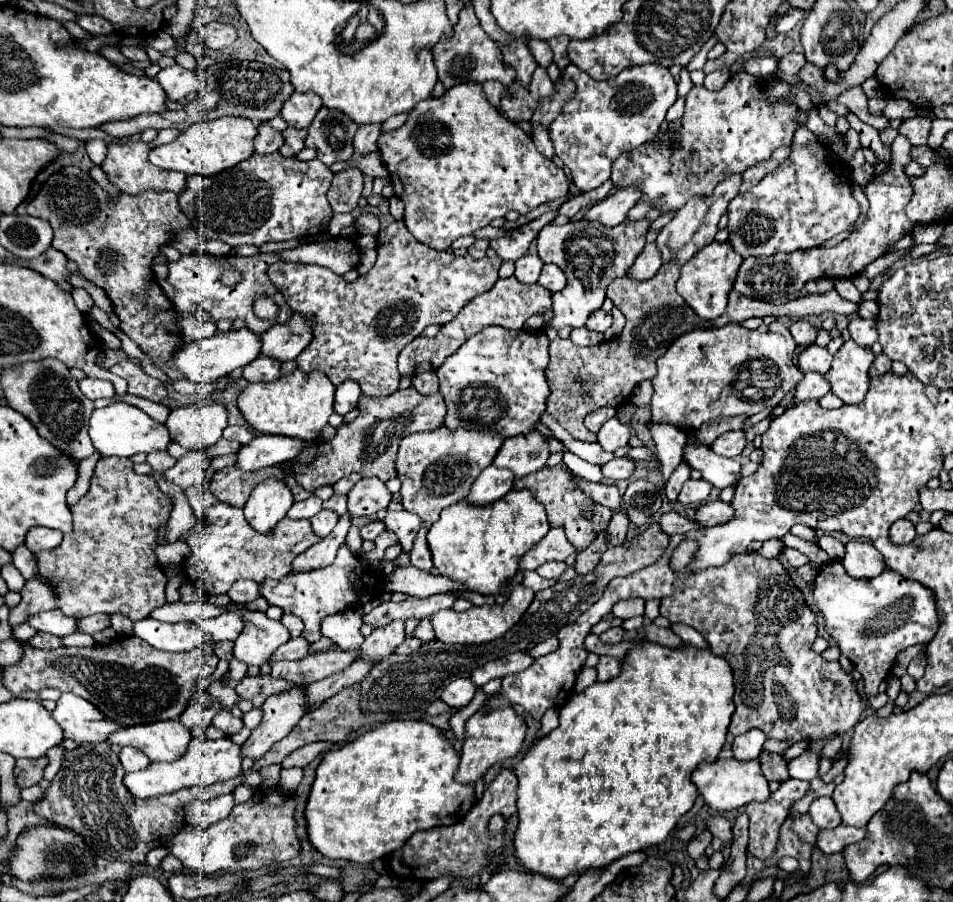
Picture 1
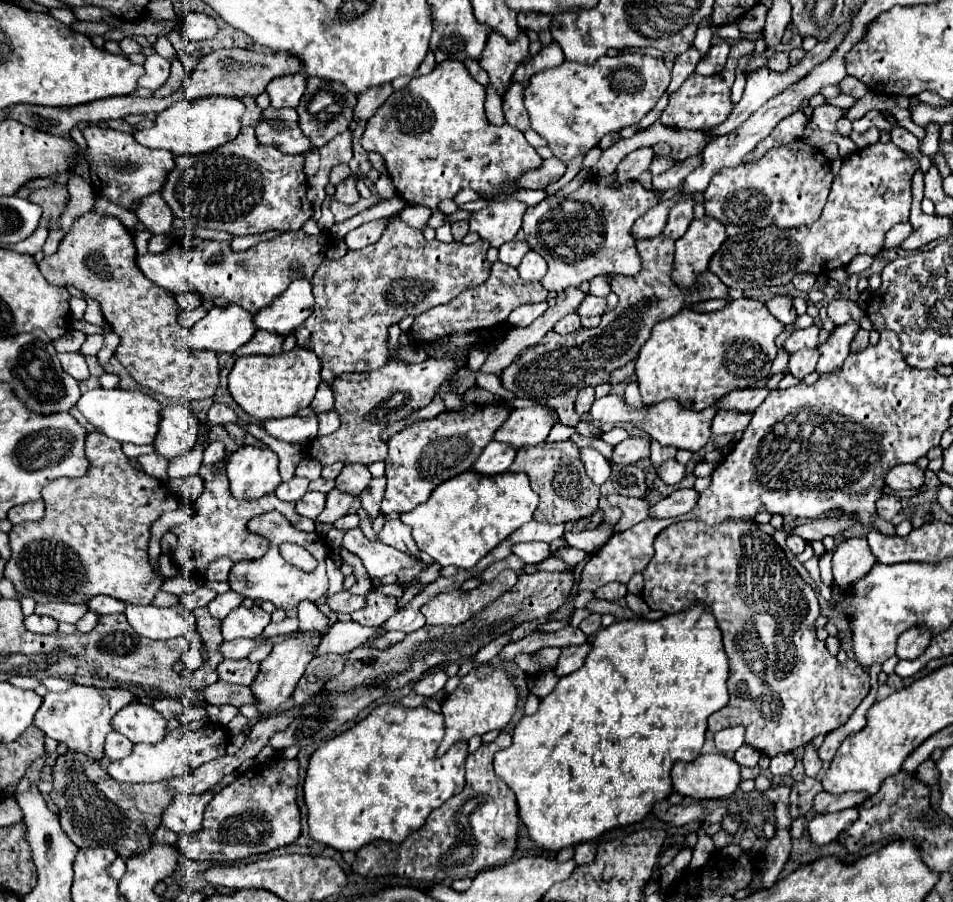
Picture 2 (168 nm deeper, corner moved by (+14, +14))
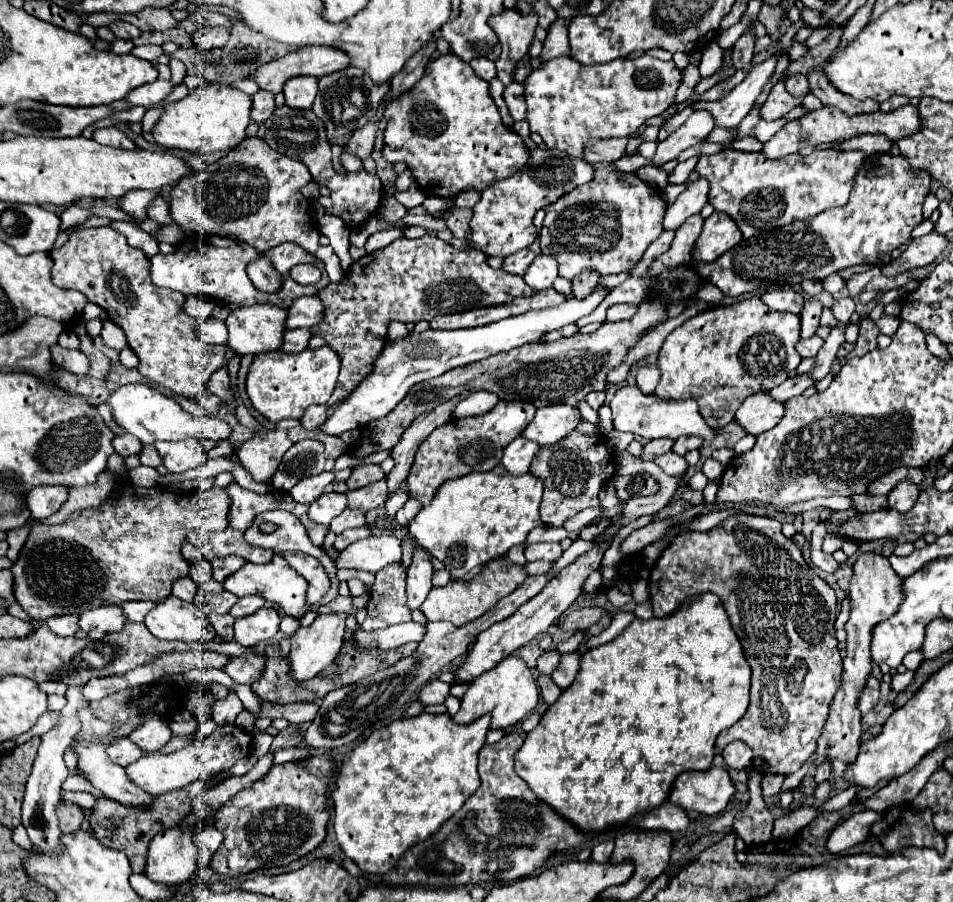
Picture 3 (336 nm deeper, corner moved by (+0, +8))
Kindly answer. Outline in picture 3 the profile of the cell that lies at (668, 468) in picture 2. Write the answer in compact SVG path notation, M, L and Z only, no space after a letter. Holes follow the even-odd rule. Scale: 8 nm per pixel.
M668 451L666 455L658 455L658 459L654 459L654 463L668 475L684 475L688 469L688 463L684 461L684 457L676 455L674 451Z

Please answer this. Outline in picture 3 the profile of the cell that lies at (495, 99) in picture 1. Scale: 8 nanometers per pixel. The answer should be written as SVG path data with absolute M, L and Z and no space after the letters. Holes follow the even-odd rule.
M476 57L476 59L470 63L470 67L472 67L474 73L476 73L480 79L484 79L484 81L490 81L492 77L496 77L496 67L494 67L494 63L492 63L490 59L486 59L486 57Z

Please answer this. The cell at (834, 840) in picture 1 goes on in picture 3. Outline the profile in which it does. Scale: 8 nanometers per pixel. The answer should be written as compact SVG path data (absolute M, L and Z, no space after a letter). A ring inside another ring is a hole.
M864 809L856 815L852 815L850 819L842 821L828 837L828 851L830 853L842 853L846 849L850 849L852 845L858 845L862 841L868 839L870 835L870 827L882 819L880 813Z

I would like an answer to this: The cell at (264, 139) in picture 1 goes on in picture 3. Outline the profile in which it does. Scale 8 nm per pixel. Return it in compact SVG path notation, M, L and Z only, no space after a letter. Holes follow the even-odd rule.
M258 91L256 95L252 95L252 113L250 113L252 121L264 123L272 115L274 107L276 107L274 105L274 95L270 95L266 91Z

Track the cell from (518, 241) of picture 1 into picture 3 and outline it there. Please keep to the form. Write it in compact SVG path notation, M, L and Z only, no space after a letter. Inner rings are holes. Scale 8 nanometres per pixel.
M532 149L528 165L510 179L500 179L482 191L480 201L474 205L474 217L466 243L472 249L486 253L488 257L508 257L536 239L532 219L540 207L556 203L562 195L572 189L590 183L594 179L594 167L584 159L574 159L564 151L554 149Z

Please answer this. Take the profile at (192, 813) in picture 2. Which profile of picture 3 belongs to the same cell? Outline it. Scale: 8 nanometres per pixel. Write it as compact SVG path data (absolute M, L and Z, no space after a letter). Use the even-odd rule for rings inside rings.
M212 825L208 827L202 827L198 829L198 849L200 849L200 855L198 855L198 865L200 867L208 867L210 865L210 859L212 855L218 851L218 847L222 845L224 841L224 835Z

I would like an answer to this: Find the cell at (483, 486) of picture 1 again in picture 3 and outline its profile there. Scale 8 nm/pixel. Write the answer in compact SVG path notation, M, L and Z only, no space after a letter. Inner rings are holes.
M524 437L514 439L506 449L504 449L504 457L502 463L508 469L508 473L512 475L524 475L530 469L530 463L534 459L534 455L538 453L538 443L528 441Z

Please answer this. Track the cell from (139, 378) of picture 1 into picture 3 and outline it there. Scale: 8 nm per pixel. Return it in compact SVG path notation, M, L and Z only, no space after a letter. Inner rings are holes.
M104 319L102 321L102 333L100 333L100 337L104 339L104 343L108 345L108 347L112 347L112 349L116 349L116 351L122 351L128 343L126 343L126 335L122 333L122 329L120 327L116 327L112 321L108 321L108 319Z

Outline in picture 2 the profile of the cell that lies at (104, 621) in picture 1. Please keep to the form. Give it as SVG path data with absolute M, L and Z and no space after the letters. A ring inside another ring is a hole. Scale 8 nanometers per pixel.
M100 595L100 597L92 597L92 601L88 601L88 609L94 611L96 615L108 615L108 613L124 613L124 603L122 601L112 601L112 597L108 595Z

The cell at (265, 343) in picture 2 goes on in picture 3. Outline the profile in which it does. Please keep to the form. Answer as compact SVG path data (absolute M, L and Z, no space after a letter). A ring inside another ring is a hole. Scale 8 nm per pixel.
M298 329L298 331L286 331L284 333L284 343L282 343L282 351L284 353L300 353L308 347L312 333L310 329Z

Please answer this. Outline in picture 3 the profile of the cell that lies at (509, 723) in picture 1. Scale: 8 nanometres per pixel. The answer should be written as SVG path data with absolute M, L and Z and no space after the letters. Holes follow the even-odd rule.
M516 655L506 657L494 669L480 675L464 693L460 711L454 715L454 721L460 725L468 725L482 717L484 713L492 713L492 729L506 729L518 721L522 721L534 709L538 701L538 687L528 665Z

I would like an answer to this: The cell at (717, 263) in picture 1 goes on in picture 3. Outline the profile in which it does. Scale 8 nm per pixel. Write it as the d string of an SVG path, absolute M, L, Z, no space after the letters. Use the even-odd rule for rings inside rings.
M714 211L704 221L704 227L696 241L692 257L702 261L714 261L722 253L726 253L730 247L734 247L740 239L742 239L742 233L738 225L730 219L730 215Z

